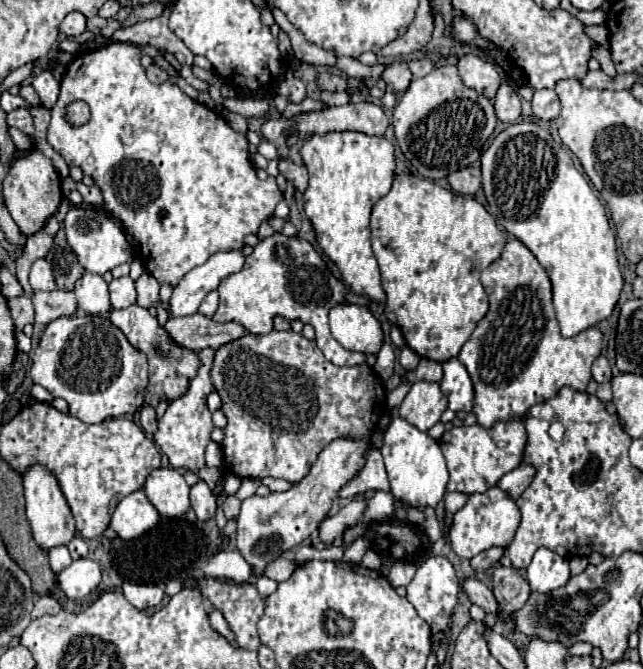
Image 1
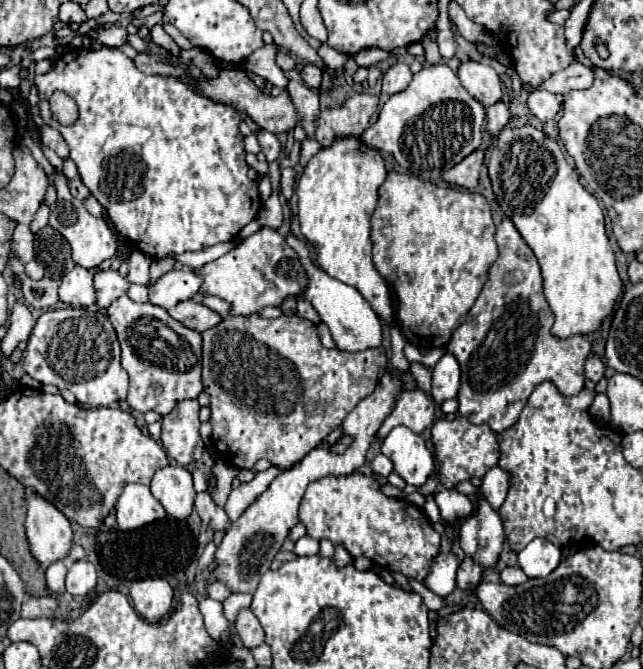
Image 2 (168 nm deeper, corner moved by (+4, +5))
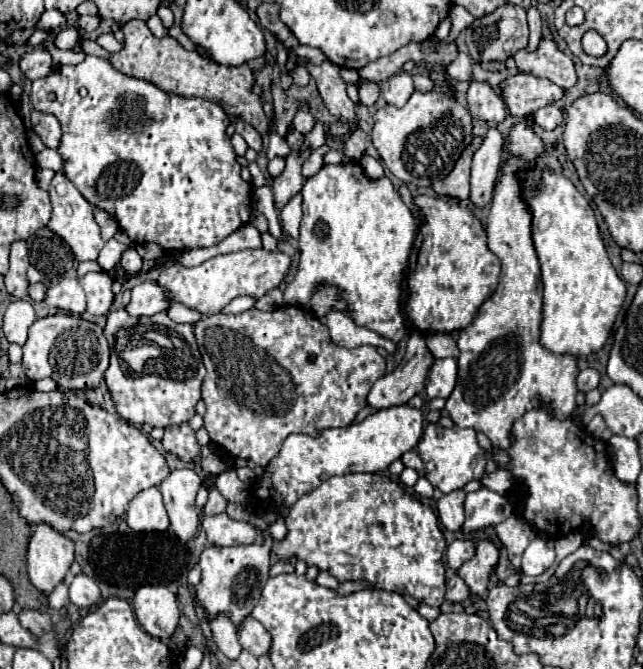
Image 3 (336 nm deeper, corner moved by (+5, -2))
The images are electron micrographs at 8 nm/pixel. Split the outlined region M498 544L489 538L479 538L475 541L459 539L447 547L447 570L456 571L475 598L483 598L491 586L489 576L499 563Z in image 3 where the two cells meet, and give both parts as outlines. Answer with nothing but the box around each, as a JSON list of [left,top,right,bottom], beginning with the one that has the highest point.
[[456,538,499,598],[445,539,475,571]]

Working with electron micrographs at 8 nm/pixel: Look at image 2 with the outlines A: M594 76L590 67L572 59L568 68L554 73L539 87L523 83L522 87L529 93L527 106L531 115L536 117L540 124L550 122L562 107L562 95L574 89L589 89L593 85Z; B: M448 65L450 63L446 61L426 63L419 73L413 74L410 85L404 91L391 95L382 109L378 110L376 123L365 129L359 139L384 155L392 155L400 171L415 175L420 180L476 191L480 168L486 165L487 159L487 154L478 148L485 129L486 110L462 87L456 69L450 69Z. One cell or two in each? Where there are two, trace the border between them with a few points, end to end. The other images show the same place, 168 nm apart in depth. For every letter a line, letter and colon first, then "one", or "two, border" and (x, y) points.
A: two, border (529, 94), (536, 88), (542, 88), (561, 96)
B: two, border (477, 148), (441, 174), (440, 178), (444, 184)

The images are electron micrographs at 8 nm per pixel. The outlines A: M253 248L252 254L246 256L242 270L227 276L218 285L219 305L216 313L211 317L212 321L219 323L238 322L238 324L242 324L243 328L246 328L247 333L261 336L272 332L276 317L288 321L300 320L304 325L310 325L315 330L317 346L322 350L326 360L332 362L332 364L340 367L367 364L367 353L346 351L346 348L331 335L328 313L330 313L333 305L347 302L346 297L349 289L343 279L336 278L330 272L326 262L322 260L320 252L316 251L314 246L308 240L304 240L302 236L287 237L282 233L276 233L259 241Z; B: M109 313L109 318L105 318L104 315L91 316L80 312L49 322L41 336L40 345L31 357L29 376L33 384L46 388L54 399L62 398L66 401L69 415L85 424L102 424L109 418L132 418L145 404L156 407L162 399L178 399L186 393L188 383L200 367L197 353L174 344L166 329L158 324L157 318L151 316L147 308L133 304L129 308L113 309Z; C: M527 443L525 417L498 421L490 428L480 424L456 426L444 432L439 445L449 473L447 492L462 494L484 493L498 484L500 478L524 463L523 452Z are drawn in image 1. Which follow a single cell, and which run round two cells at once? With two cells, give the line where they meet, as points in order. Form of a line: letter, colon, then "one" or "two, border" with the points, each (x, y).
A: one
B: two, border (109, 318), (135, 347), (146, 354), (148, 383), (144, 393), (145, 403)
C: one

